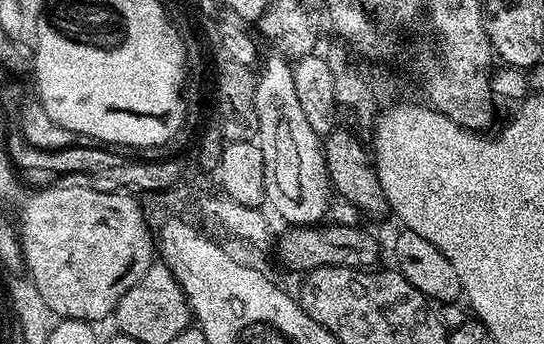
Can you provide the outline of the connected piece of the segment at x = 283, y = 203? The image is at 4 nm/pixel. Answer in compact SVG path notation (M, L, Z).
M270 52L264 62L265 58L261 63L262 71L259 69L256 74L255 106L259 121L256 141L264 156L267 203L288 222L287 225L317 225L329 213L332 197L330 177L322 155L323 139L308 124L296 96L294 66L277 52Z

